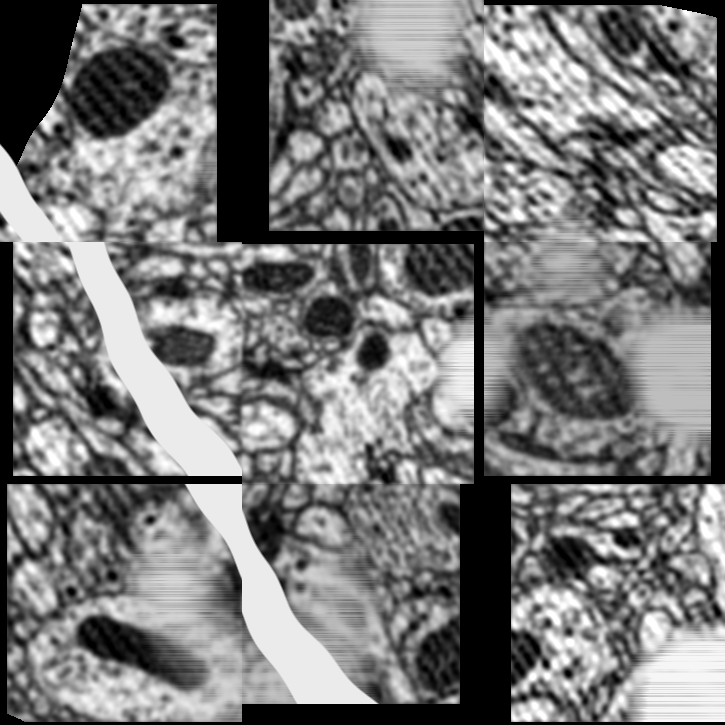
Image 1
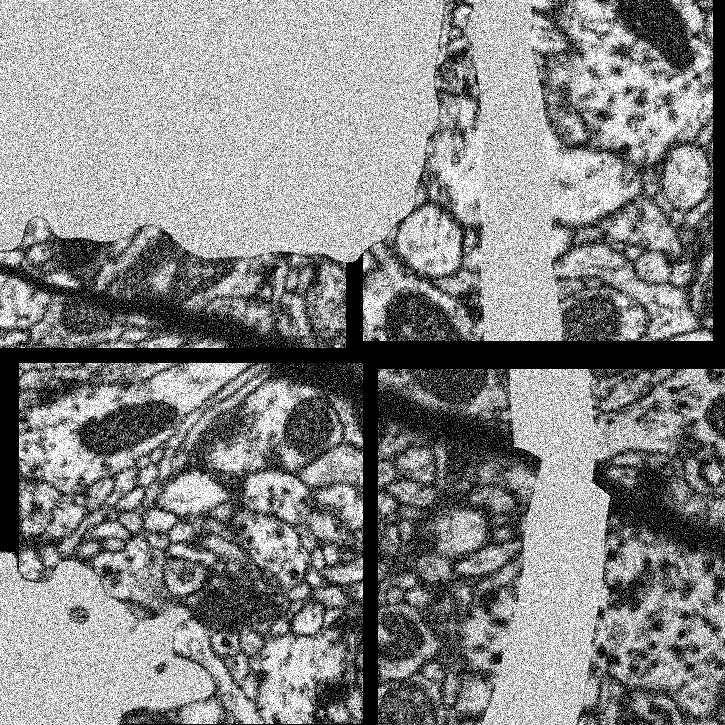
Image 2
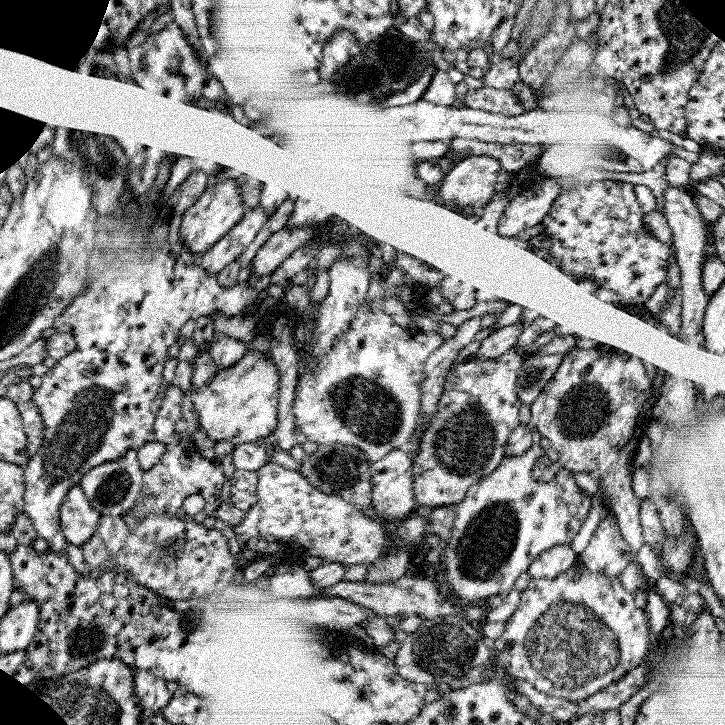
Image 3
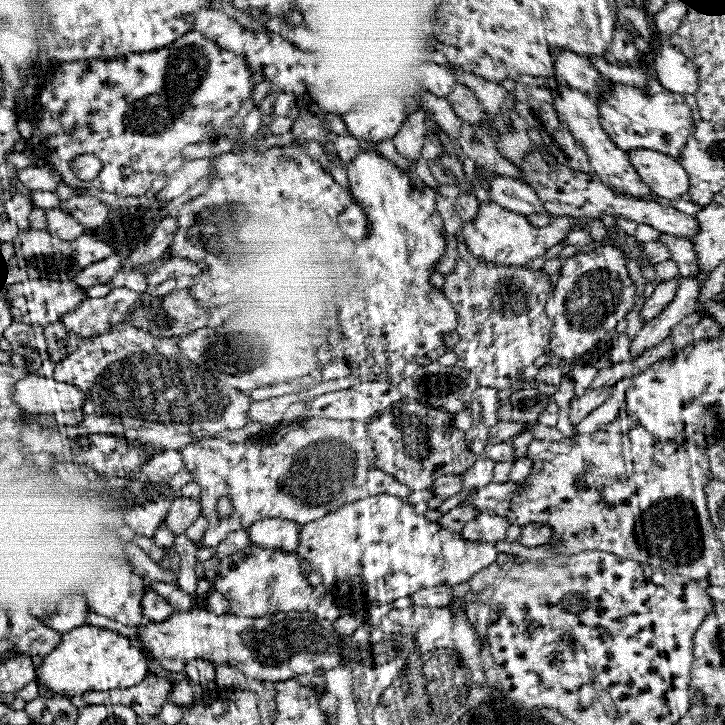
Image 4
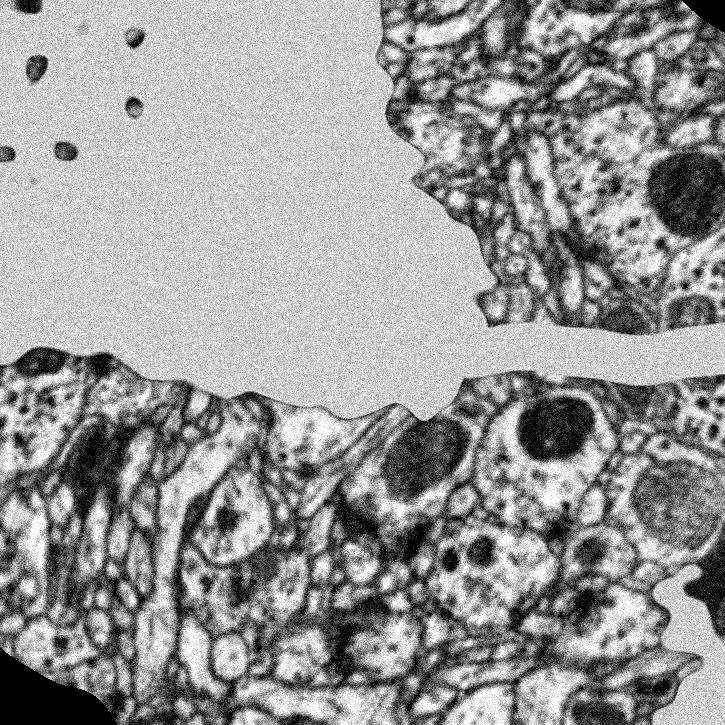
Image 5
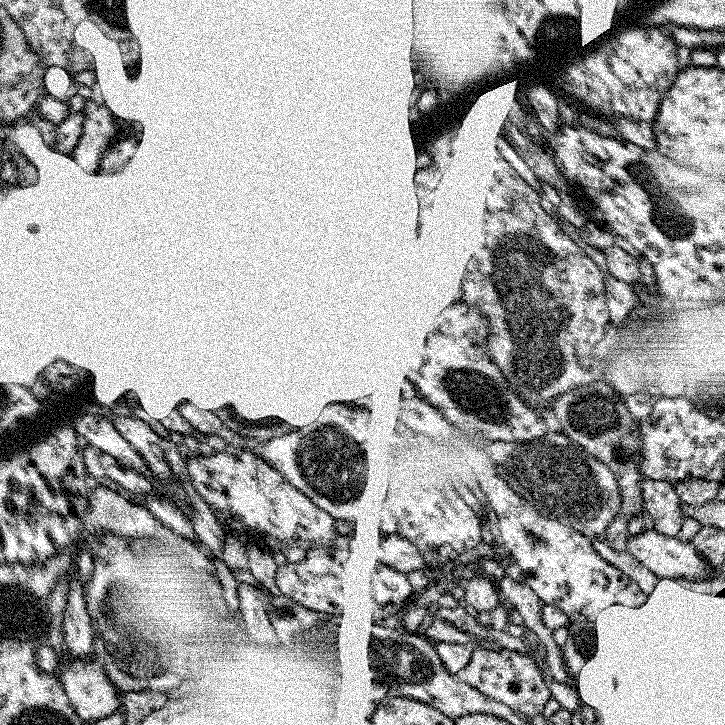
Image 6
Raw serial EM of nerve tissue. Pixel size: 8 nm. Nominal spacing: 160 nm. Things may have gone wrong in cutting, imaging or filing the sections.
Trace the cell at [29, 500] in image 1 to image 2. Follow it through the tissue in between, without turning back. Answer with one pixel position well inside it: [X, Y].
[687, 176]

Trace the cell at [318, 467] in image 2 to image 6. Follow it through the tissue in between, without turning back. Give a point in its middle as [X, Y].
[201, 418]

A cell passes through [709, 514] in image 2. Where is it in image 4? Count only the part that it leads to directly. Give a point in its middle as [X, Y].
[615, 490]

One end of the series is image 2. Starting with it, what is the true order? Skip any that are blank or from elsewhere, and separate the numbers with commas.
2, 6, 4, 1, 5, 3

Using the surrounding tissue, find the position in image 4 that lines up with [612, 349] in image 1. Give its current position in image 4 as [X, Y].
[137, 418]

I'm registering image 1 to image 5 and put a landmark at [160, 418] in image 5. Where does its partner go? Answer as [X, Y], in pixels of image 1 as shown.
[443, 493]

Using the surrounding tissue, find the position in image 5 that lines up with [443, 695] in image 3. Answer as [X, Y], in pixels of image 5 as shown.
[667, 318]

